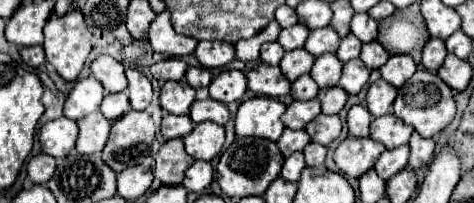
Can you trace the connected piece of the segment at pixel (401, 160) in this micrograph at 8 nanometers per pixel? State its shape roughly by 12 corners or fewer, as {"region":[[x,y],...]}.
{"region":[[409,145],[387,149],[375,163],[385,181],[409,159]]}

